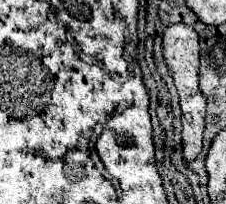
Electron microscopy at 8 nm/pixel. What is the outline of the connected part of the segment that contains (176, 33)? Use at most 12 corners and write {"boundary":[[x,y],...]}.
{"boundary":[[185,23],[163,33],[163,59],[179,93],[183,161],[201,153],[205,97],[199,37]]}

